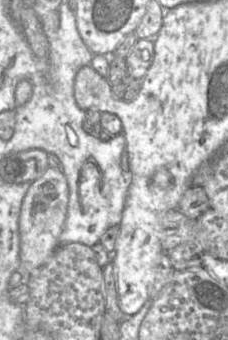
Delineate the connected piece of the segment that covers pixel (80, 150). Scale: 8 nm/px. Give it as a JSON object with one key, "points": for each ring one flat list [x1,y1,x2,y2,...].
{"points":[[66,125,65,129,66,129,66,134,67,134,67,143,64,143,65,146,60,146,60,147,36,146,36,147,31,147,29,149,24,149,22,151,26,151,26,150,30,150,30,149,41,149,47,153,54,153,56,156,58,156,58,158,60,159,60,161,62,163,63,173,67,179,68,186,69,186,69,201,68,201,68,207,67,207,67,217,66,217,64,229,63,229,63,231,60,235,60,238,59,238,60,244,78,242,78,243,82,243,84,245,87,245,89,247,92,247,96,243,100,242,101,236,104,234,104,232,109,227,119,225,121,218,122,218,122,214,123,214,123,210,125,207,126,198,127,198,127,194,128,194,128,188,129,188,129,185,131,182,130,171,129,170,123,171,122,167,121,167,121,156,122,156,122,153,126,147,126,139,125,139,124,134,120,133,120,134,113,136,109,141,102,141,99,138,97,138,95,135,90,135,90,134,86,133,85,131,82,133,83,135,81,134,80,130,79,130,79,133,75,133,75,131,73,131,73,129,68,125]]}

